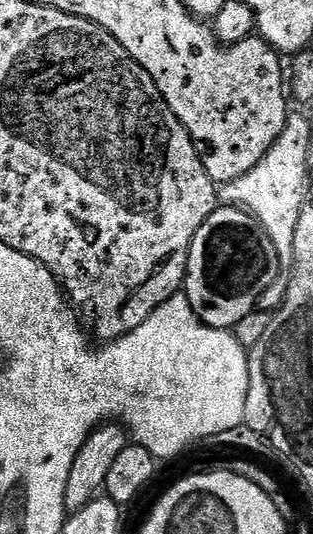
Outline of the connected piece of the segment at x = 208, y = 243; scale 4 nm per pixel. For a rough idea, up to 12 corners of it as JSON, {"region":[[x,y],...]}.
{"region":[[245,209],[196,231],[184,292],[208,327],[233,330],[280,276]]}

